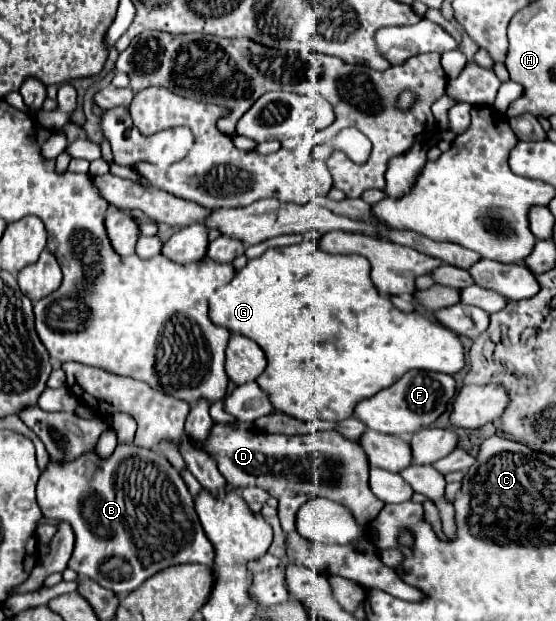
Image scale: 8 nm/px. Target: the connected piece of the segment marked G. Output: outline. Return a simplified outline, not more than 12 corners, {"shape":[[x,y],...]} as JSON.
{"shape":[[361,255],[251,259],[211,321],[251,337],[273,409],[343,421],[457,333],[399,311]]}

